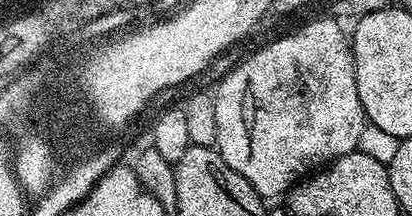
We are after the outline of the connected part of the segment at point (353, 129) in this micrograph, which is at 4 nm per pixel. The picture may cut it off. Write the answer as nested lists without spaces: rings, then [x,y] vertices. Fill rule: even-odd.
[[[336,19],[325,20],[312,21],[309,25],[304,25],[301,29],[296,29],[293,33],[288,33],[285,37],[270,42],[265,49],[260,49],[253,57],[246,58],[237,69],[230,70],[225,75],[224,82],[217,89],[214,89],[216,98],[214,112],[218,118],[218,139],[215,148],[222,155],[224,162],[234,171],[238,171],[238,175],[242,175],[246,179],[246,183],[250,183],[250,187],[254,187],[254,191],[265,199],[276,197],[279,193],[281,195],[287,194],[292,186],[297,184],[309,171],[315,170],[325,163],[331,163],[337,157],[344,157],[347,153],[357,152],[358,135],[362,135],[362,127],[366,124],[366,118],[362,107],[362,99],[358,99],[356,60],[352,54],[349,38],[346,33],[344,37],[343,31],[340,30],[341,22]]]

